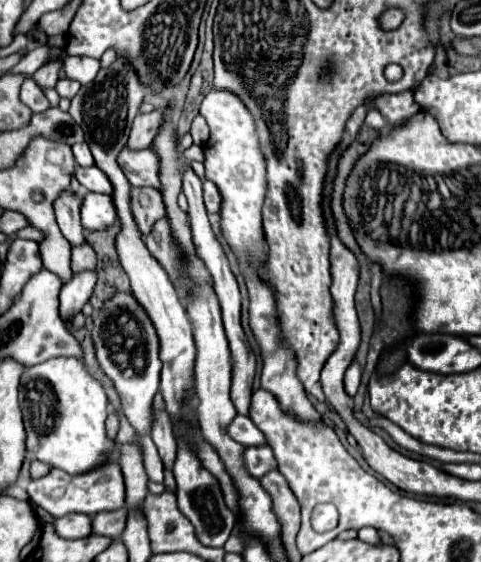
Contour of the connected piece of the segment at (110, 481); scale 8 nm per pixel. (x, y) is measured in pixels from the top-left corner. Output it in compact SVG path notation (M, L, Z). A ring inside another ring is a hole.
M106 463L102 471L94 471L94 475L82 475L82 479L70 479L70 475L52 469L48 475L32 479L26 491L30 495L30 501L48 511L52 517L62 517L68 513L84 513L92 517L102 511L116 511L124 507L124 487L118 463Z

